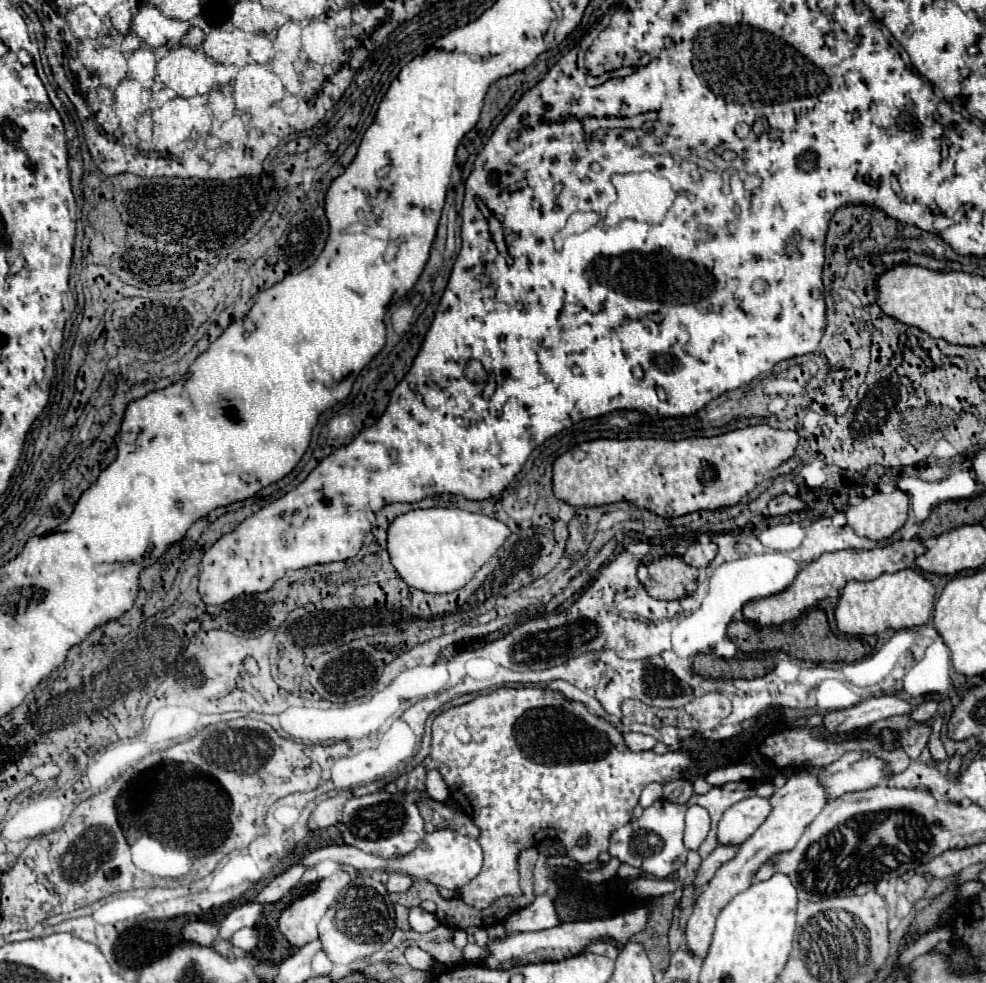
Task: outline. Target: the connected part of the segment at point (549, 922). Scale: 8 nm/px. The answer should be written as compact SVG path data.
M543 893L533 901L533 905L509 915L503 925L507 927L507 931L515 933L515 931L551 929L551 927L557 927L559 923L561 921L555 909L555 901L547 893Z

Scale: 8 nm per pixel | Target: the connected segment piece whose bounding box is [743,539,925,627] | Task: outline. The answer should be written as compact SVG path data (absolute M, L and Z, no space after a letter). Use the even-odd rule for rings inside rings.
M911 539L911 541L895 541L887 547L877 547L871 551L841 551L841 553L825 553L821 555L817 561L805 565L799 575L795 577L793 585L789 585L789 589L765 597L765 599L757 599L757 601L749 601L749 605L743 607L743 615L749 622L761 626L781 626L783 623L791 622L804 614L809 609L819 603L821 599L825 599L829 595L831 589L843 589L849 581L873 581L883 573L895 573L901 569L911 569L915 567L915 559L919 555L925 553L925 543L921 539Z

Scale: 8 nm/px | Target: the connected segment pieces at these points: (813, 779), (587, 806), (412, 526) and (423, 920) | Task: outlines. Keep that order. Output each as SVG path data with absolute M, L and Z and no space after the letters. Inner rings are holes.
M799 771L795 775L791 775L787 779L787 783L781 789L775 789L773 797L771 797L771 813L767 815L767 819L761 823L761 827L739 847L737 855L723 863L713 879L709 881L707 889L697 897L695 905L693 905L693 913L685 925L685 941L687 941L687 949L695 955L705 959L709 945L711 945L711 935L715 929L715 919L721 913L721 909L741 891L745 891L747 887L753 885L755 873L759 871L761 865L765 865L771 857L779 855L779 853L787 853L795 847L795 843L799 841L799 837L803 835L805 827L821 813L821 809L825 807L825 793L823 789L817 785L817 775L815 771Z
M503 687L485 697L481 695L471 703L439 713L433 721L429 757L411 773L399 777L395 785L401 793L425 791L427 771L437 769L441 773L453 799L481 829L479 845L485 855L481 873L459 889L459 897L475 909L487 909L499 897L521 895L517 857L523 849L529 849L541 839L549 838L563 844L569 859L581 865L593 863L597 861L599 853L607 851L611 833L631 821L643 787L653 781L675 781L689 767L691 757L687 753L669 751L665 755L657 755L653 751L627 749L621 731L617 731L605 719L591 715L583 703L569 701L559 691L535 687ZM581 837L587 839L585 845L579 845Z
M433 507L397 517L389 527L387 549L393 567L409 587L425 593L453 593L473 579L509 535L509 527L495 517L469 513L457 507Z
M413 907L413 909L411 909L409 923L411 923L411 929L417 931L417 933L433 931L433 929L437 927L437 919L435 919L435 915L427 913L427 911L421 909L421 907Z

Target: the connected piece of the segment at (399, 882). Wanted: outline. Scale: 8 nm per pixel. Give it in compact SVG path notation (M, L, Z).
M389 873L387 889L409 889L411 887L411 877L405 873Z

